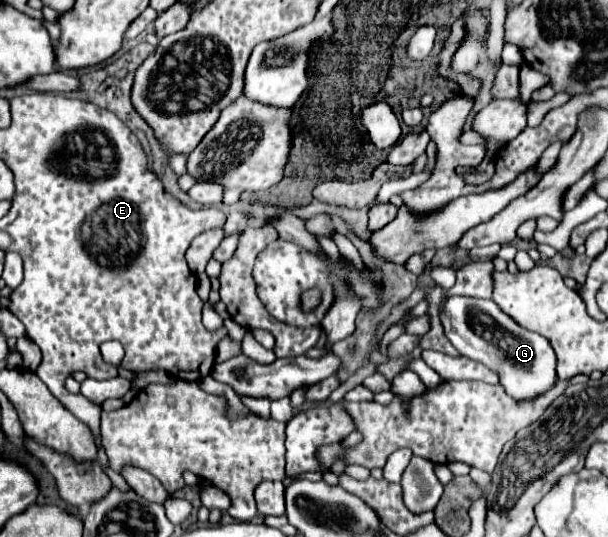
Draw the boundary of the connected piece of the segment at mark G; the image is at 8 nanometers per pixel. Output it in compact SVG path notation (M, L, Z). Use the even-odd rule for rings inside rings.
M448 297L440 321L448 341L460 355L484 363L500 377L500 385L514 401L532 401L550 391L556 381L556 353L536 331L526 331L490 299Z

